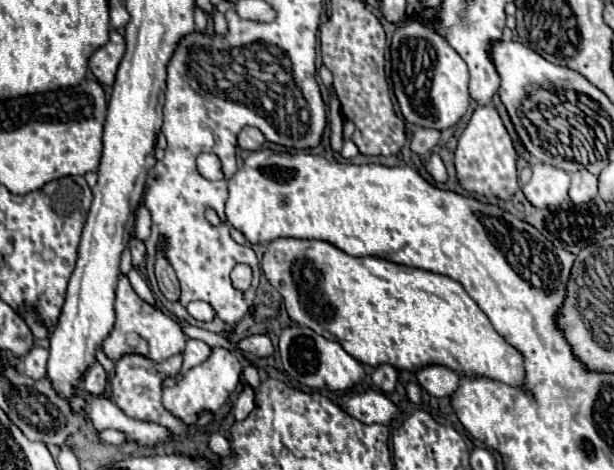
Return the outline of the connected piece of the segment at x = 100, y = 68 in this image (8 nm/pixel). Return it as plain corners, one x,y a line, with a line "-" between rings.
111,30
109,42
105,46
97,48
93,52
93,56
89,58
89,70
95,74
95,78
101,84
113,86
123,54
125,54
125,40
117,30

